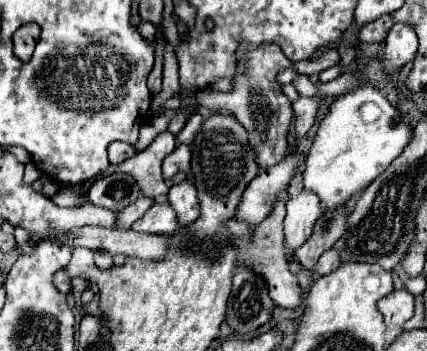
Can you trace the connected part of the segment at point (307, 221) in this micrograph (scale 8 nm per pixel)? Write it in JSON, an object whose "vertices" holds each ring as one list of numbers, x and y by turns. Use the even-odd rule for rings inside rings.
{"vertices":[[300,191,292,195,288,201,288,213,284,219,284,247,288,251,288,259,294,259,298,247,302,247,312,235,316,219,322,215,320,203,316,195,310,191]]}

